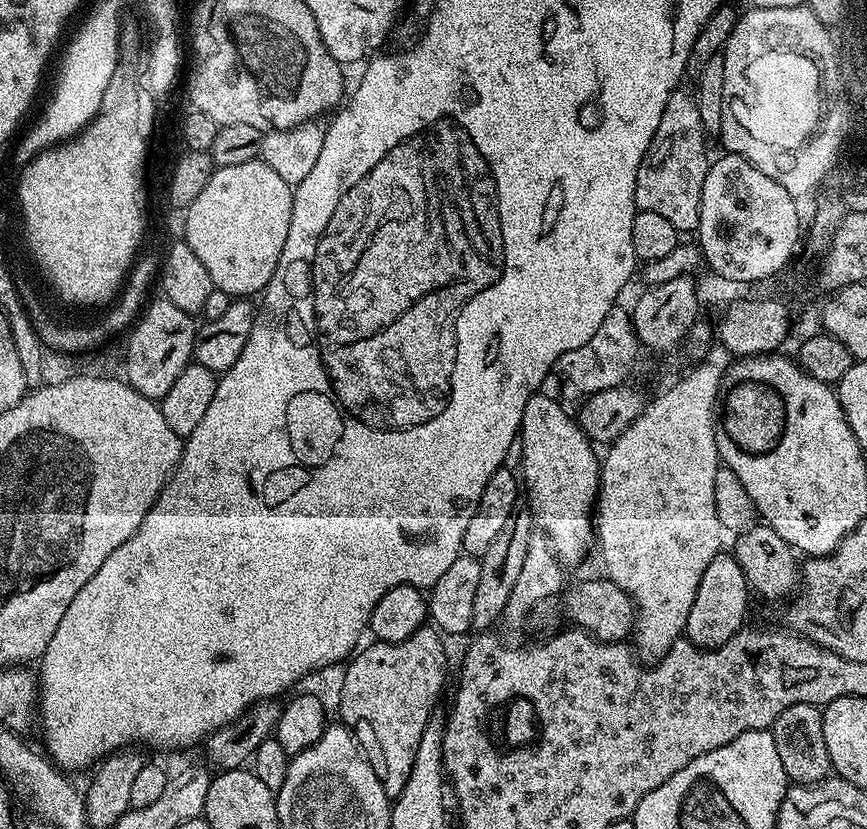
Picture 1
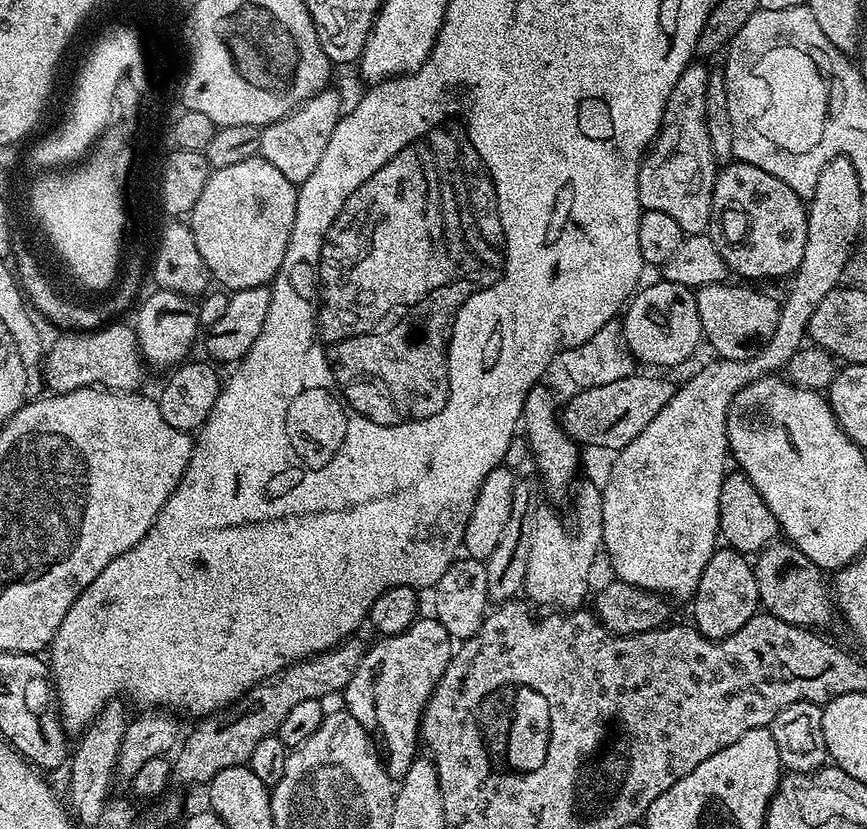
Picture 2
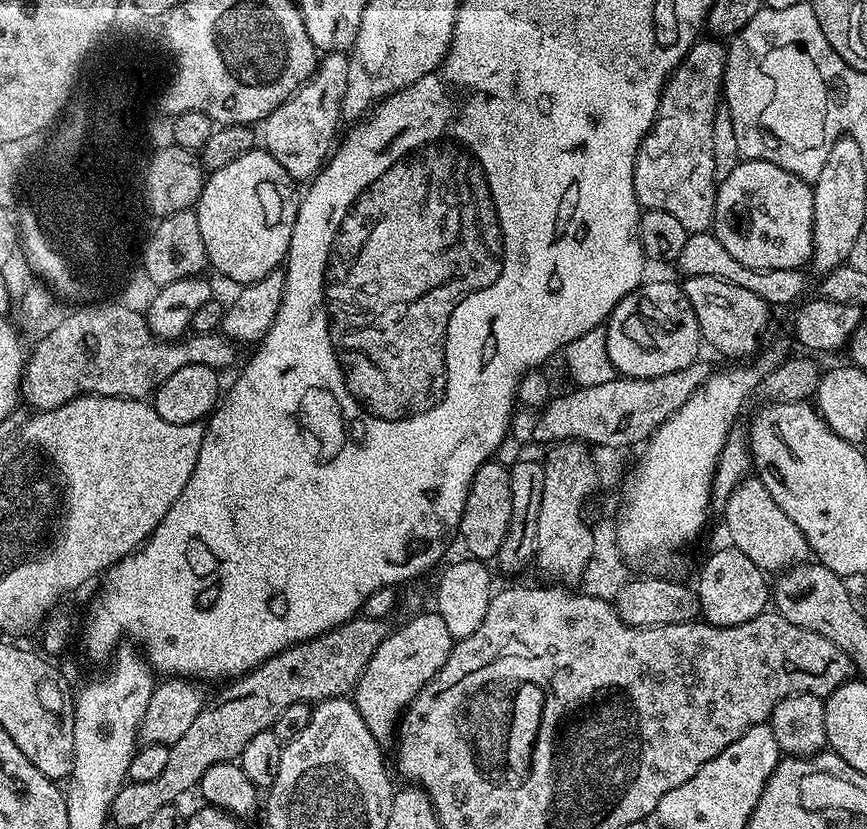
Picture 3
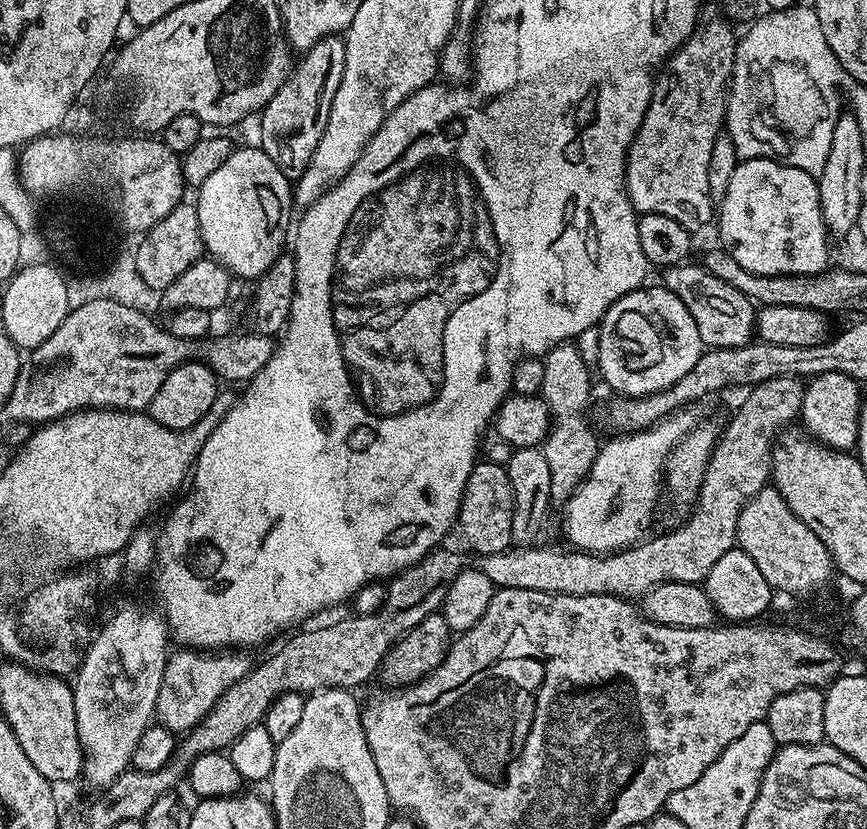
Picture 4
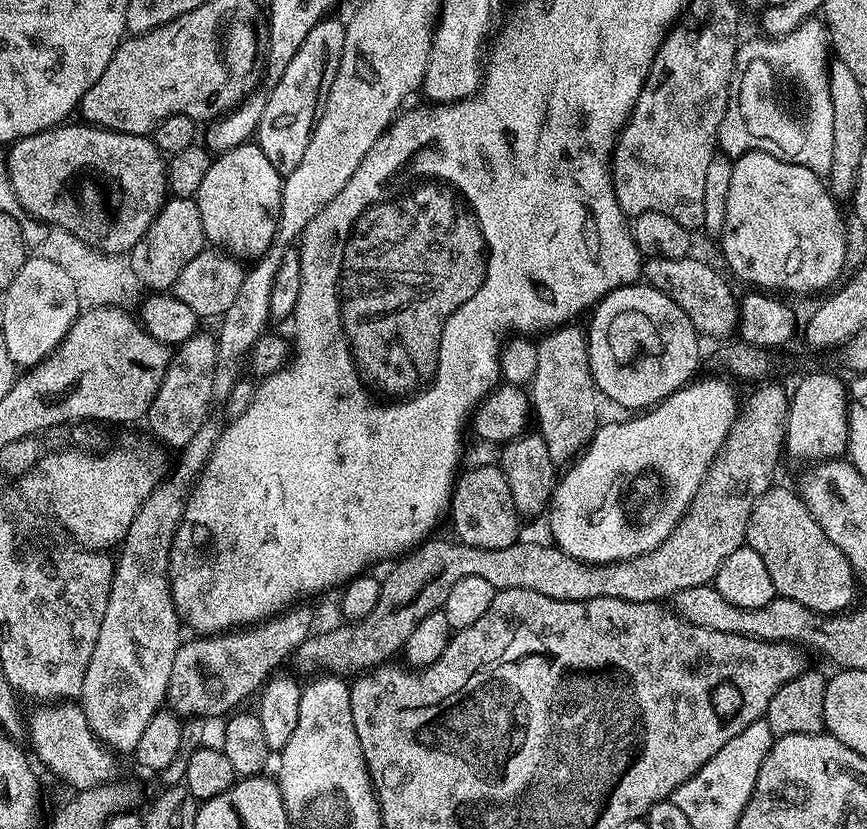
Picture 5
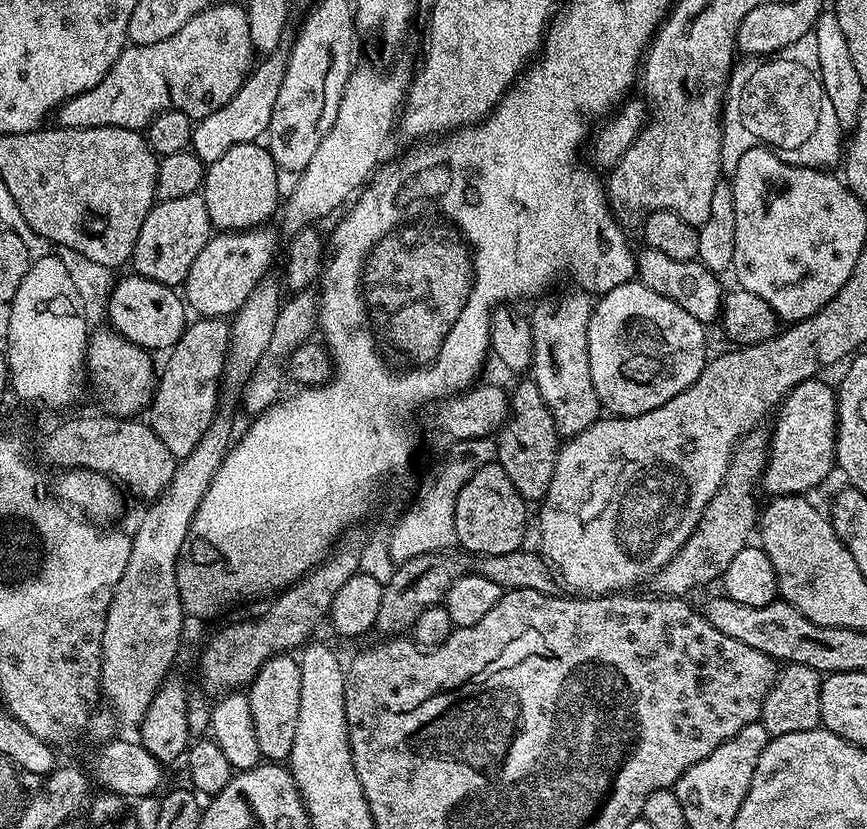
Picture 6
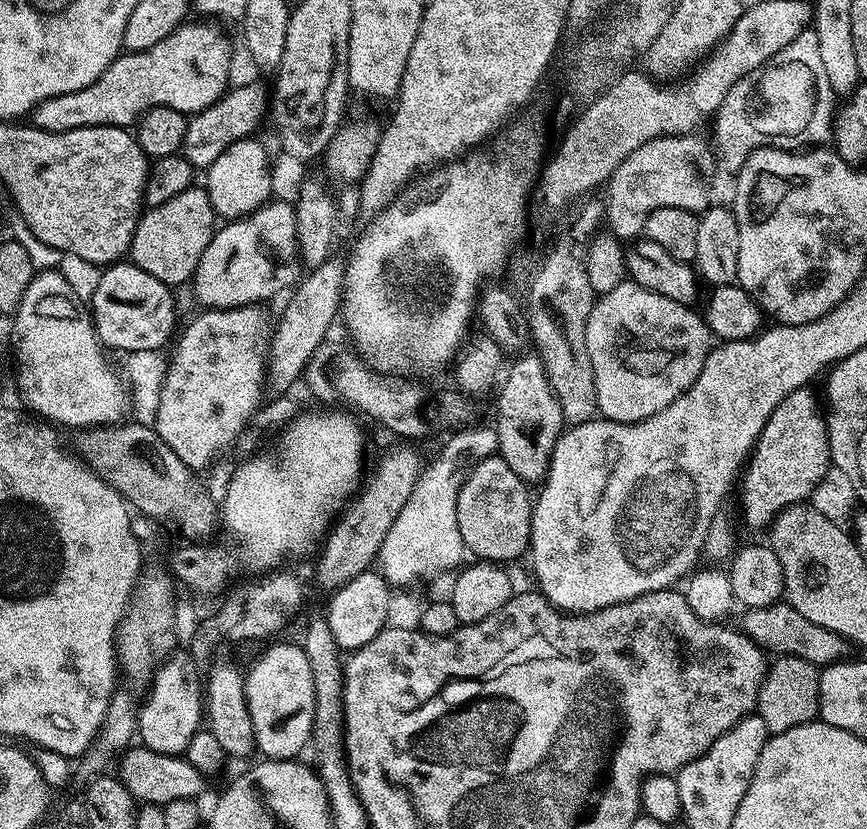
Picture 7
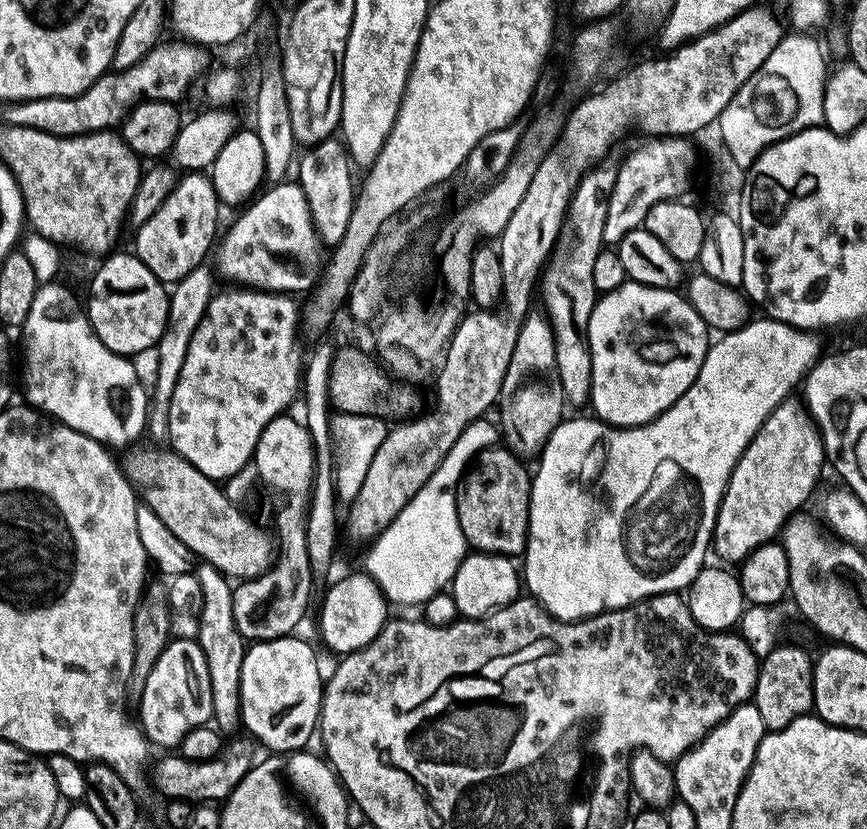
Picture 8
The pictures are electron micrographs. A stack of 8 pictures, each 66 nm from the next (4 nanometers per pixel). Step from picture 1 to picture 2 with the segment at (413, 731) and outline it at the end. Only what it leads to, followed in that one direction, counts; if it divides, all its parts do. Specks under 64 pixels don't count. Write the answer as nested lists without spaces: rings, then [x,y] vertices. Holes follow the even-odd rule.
[[[417,618],[416,621],[402,634],[394,634],[377,639],[372,649],[365,651],[352,672],[348,685],[344,687],[342,699],[343,707],[359,722],[373,737],[378,745],[382,763],[388,769],[389,776],[399,778],[410,770],[413,760],[418,755],[418,741],[420,740],[420,720],[424,716],[424,708],[428,704],[432,692],[438,686],[446,666],[452,661],[454,641],[452,635],[435,618]]]

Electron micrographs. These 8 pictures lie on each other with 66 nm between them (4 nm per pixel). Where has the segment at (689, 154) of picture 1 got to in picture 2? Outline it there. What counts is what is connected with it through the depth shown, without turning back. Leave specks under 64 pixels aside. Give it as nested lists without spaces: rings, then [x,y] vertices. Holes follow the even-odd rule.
[[[693,62],[670,90],[670,98],[660,119],[656,139],[640,161],[638,198],[641,209],[662,210],[670,214],[684,233],[698,236],[707,233],[712,213],[712,191],[718,165],[710,150],[710,134],[706,130],[706,86],[709,69]]]

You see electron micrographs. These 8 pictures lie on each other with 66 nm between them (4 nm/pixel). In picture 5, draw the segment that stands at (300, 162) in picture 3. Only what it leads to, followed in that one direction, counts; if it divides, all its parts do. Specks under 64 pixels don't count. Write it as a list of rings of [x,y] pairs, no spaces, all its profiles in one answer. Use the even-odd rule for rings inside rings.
[[[332,19],[321,20],[318,26],[314,26],[314,30],[310,30],[310,34],[306,34],[306,42],[302,42],[298,54],[290,58],[290,66],[286,66],[282,78],[271,85],[266,110],[262,110],[260,125],[256,128],[255,143],[260,145],[262,154],[270,158],[270,162],[281,174],[287,174],[294,170],[294,166],[298,166],[298,162],[302,162],[302,154],[306,154],[306,146],[310,146],[316,124],[324,117],[326,98],[330,94],[330,86],[334,86],[334,78],[338,74],[338,66],[344,53],[345,21]]]

